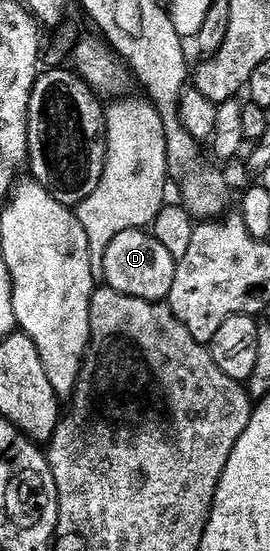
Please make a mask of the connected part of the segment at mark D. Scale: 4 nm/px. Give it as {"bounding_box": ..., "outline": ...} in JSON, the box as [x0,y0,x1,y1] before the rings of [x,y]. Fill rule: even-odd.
{"bounding_box":[102,229,176,302],"outline":[[[147,229],[118,232],[110,244],[106,244],[106,252],[102,260],[102,278],[107,286],[118,292],[126,292],[130,296],[138,296],[142,300],[158,302],[167,299],[170,284],[174,280],[176,259],[166,252],[163,244]]]}

